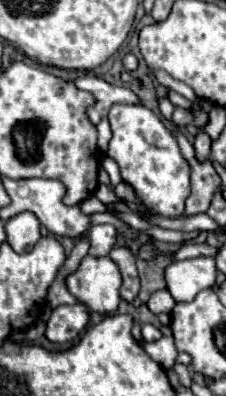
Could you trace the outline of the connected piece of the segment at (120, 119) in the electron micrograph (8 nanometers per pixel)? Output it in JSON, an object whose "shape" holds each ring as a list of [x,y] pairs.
{"shape":[[[116,104],[108,114],[112,138],[108,156],[120,166],[122,180],[134,188],[134,194],[148,208],[166,218],[184,214],[184,202],[190,196],[190,164],[182,158],[172,132],[146,106]]]}

